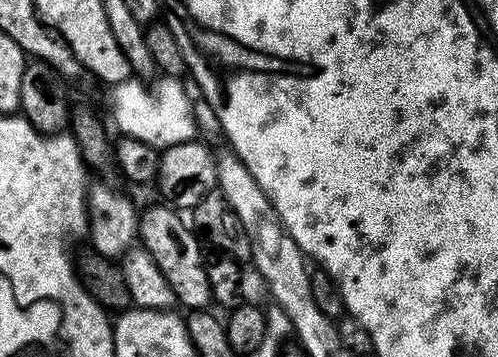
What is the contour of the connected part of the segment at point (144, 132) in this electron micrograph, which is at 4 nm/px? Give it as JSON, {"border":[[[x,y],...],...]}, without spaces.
{"border":[[[136,77],[117,83],[112,91],[112,119],[121,136],[137,139],[150,146],[163,149],[197,138],[196,119],[192,116],[192,103],[184,92],[181,80],[176,77],[160,77],[152,91],[143,87]]]}

